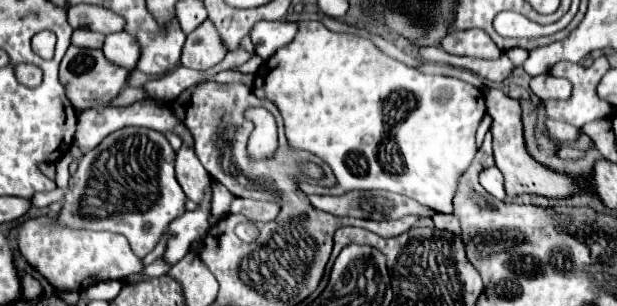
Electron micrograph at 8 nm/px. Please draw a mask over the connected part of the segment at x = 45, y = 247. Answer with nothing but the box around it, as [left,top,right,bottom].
[17,216,143,290]

